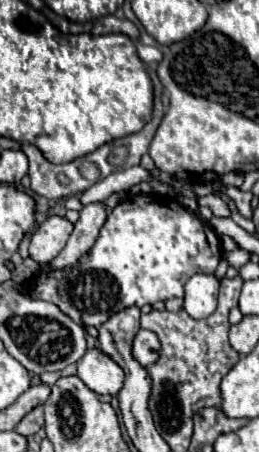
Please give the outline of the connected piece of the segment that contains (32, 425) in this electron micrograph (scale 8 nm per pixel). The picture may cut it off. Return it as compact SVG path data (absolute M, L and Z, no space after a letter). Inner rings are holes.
M36 406L36 412L28 414L28 416L16 426L16 432L18 432L18 434L24 434L24 436L32 436L32 434L36 434L42 426L44 426L44 410L42 410L42 406Z

